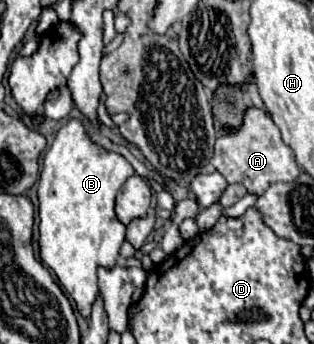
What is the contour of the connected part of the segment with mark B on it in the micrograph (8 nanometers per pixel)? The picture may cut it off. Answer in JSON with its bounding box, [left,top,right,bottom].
[37,118,133,318]

